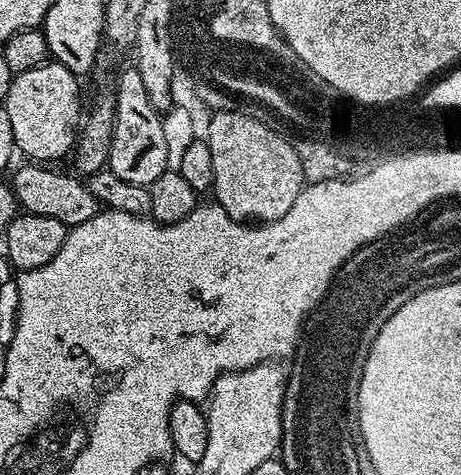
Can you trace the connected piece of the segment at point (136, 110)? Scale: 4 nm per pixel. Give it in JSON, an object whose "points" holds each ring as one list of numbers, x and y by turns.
{"points":[[129,66,122,72,114,97,115,122,108,169,125,182,150,187,150,184,161,178,161,174,169,168,163,133,163,116,151,104,143,78,135,66]]}

